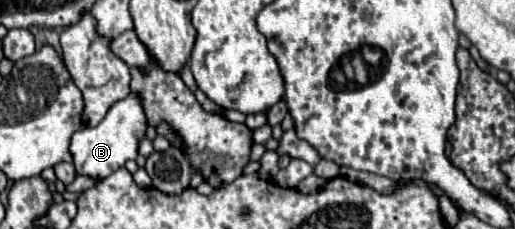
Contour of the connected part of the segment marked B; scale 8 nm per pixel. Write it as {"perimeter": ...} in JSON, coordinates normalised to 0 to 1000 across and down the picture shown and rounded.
{"perimeter":[[[254,402],[247,428],[227,437],[188,550],[181,559],[165,550],[142,585],[134,655],[142,672],[150,760],[177,777],[208,777],[212,760],[243,725],[247,699],[262,699],[270,672],[270,620],[274,603],[282,603],[282,568],[285,568],[285,507],[278,480],[274,419],[266,402]]]}

